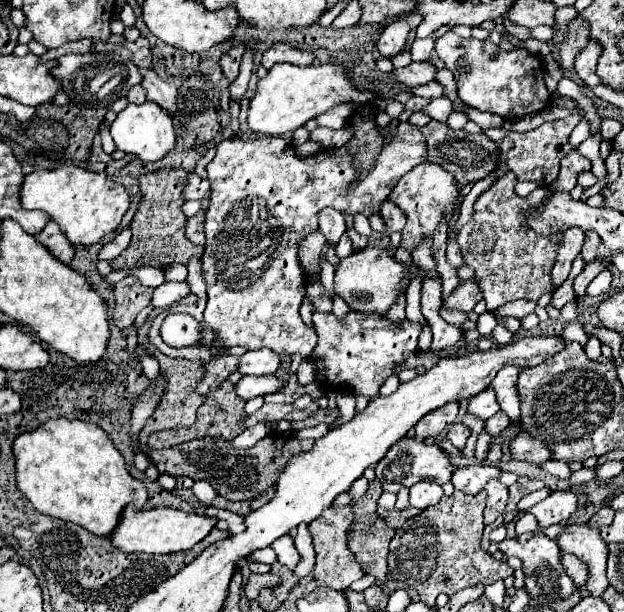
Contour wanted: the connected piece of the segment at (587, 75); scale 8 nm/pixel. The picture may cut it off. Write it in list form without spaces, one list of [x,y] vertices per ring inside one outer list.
[[[589,41],[589,45],[577,55],[575,59],[575,73],[579,75],[579,79],[583,81],[585,87],[597,87],[603,85],[603,81],[597,77],[595,67],[597,67],[597,59],[599,59],[601,47],[595,41]]]

